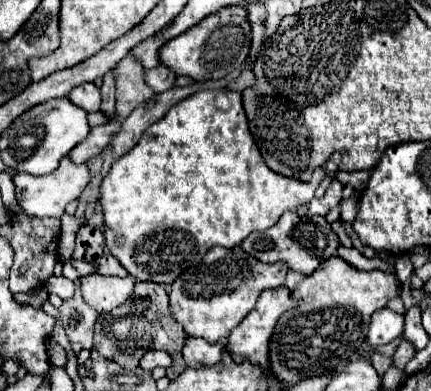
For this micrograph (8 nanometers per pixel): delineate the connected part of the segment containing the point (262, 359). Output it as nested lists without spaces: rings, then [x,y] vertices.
[[[286,287],[262,291],[260,297],[258,297],[258,305],[244,317],[244,321],[228,337],[228,353],[232,355],[232,359],[240,363],[240,361],[244,361],[248,357],[250,363],[258,363],[264,371],[268,371],[268,367],[270,367],[270,363],[268,363],[270,335],[272,335],[274,325],[280,319],[280,315],[286,313],[288,309],[292,309],[292,307],[296,307],[296,301],[290,297],[290,291]]]

